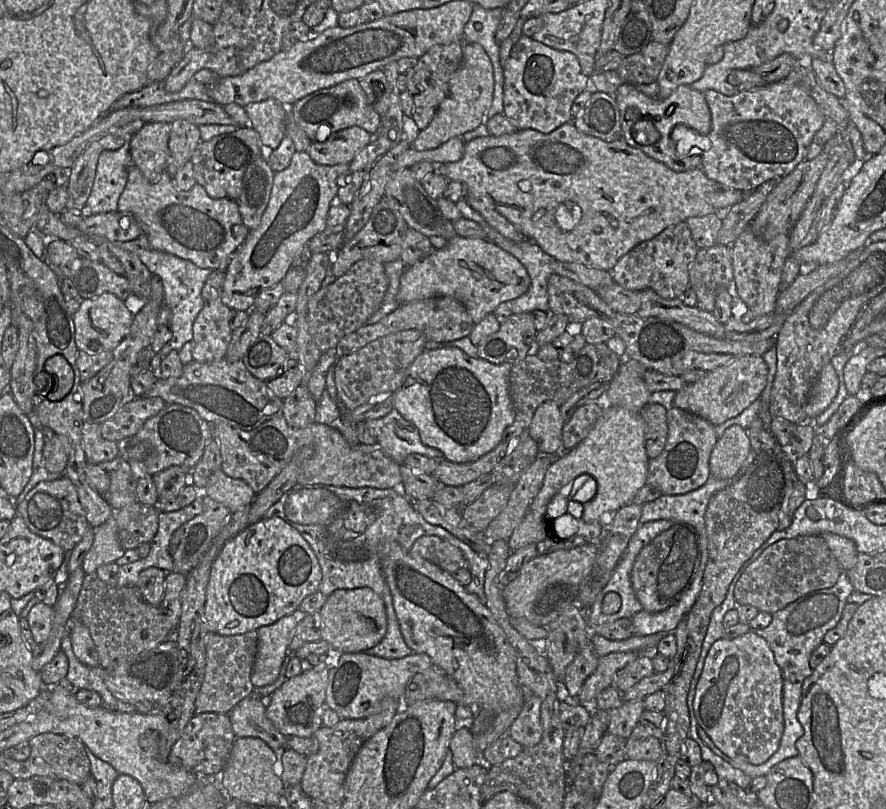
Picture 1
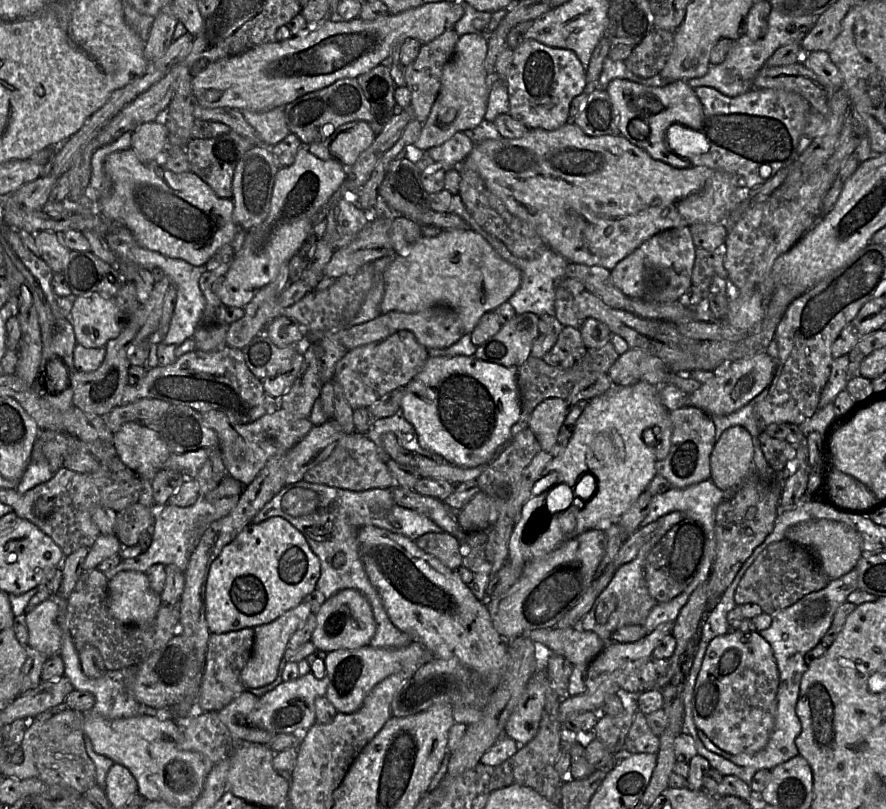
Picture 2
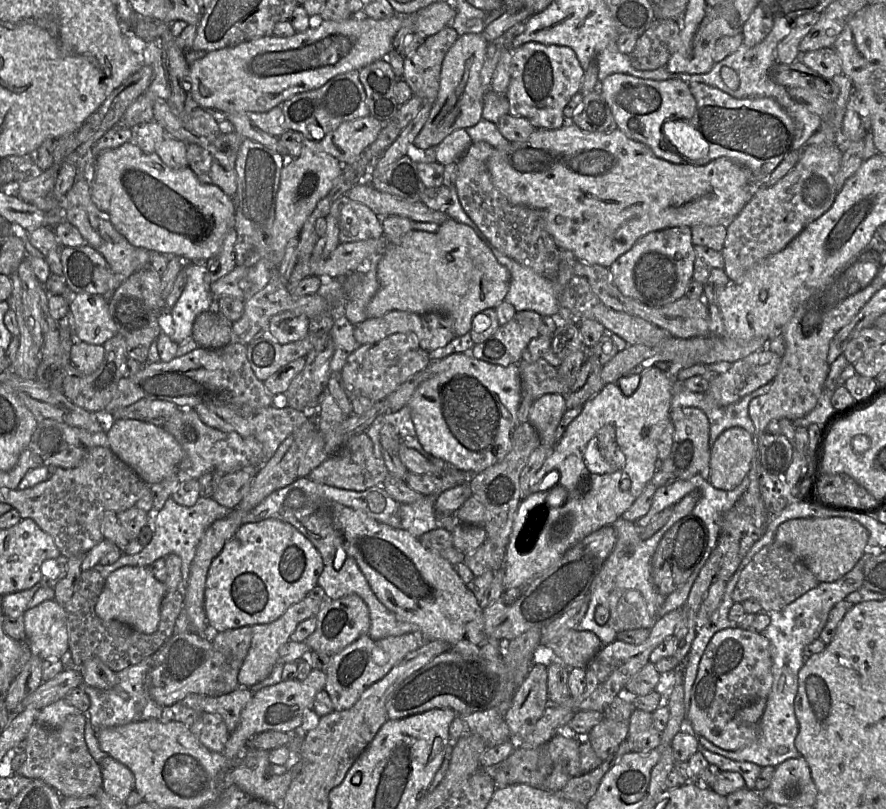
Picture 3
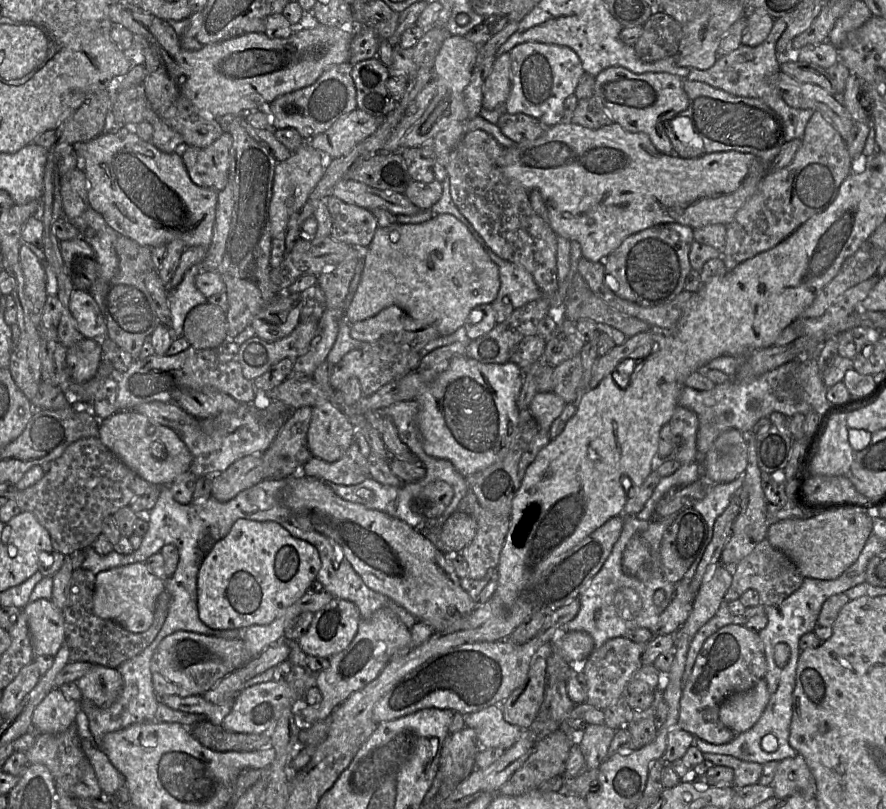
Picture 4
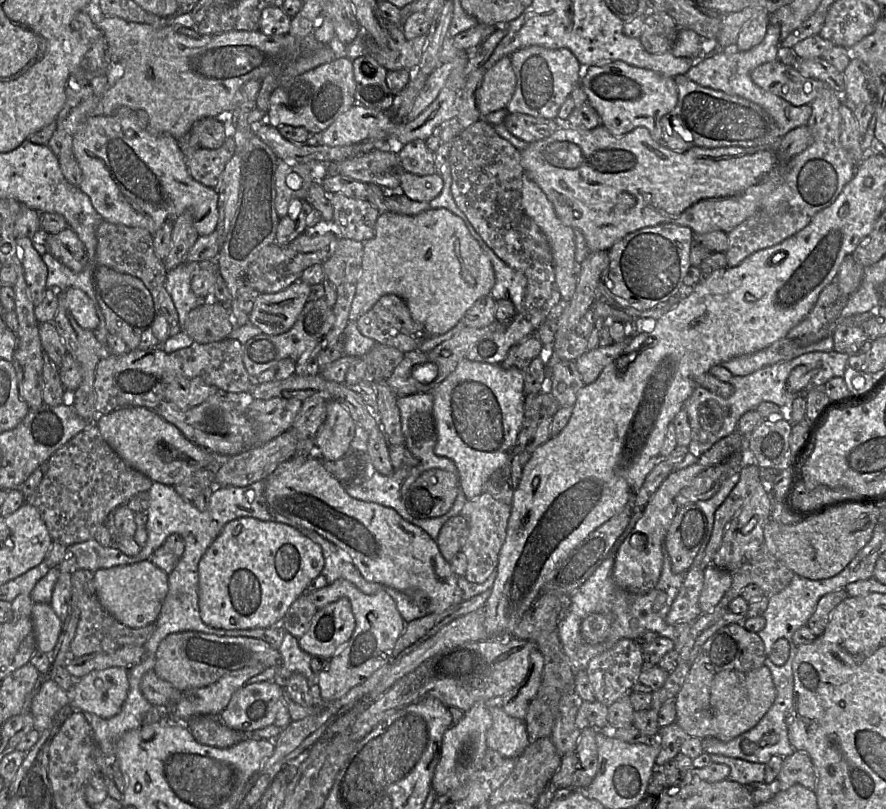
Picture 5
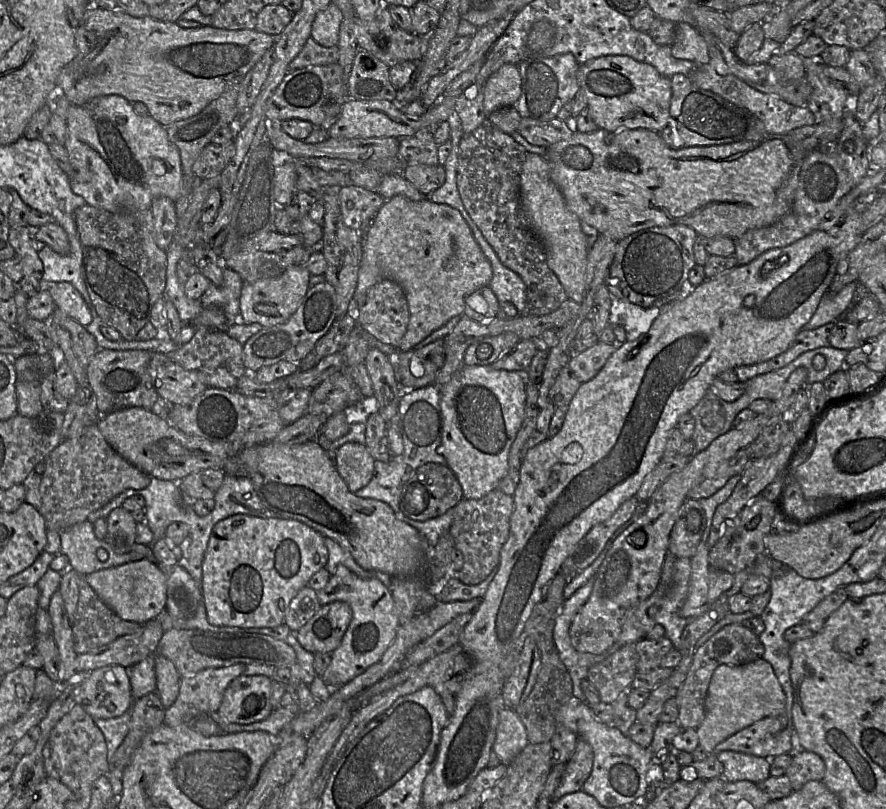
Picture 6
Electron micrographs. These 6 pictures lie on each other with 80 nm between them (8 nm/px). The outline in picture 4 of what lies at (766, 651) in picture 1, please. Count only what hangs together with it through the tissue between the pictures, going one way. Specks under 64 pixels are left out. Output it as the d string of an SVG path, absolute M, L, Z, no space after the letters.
M739 624L720 628L703 643L682 689L678 726L715 745L732 741L737 734L720 721L720 706L729 696L751 689L765 674L765 647L758 633Z

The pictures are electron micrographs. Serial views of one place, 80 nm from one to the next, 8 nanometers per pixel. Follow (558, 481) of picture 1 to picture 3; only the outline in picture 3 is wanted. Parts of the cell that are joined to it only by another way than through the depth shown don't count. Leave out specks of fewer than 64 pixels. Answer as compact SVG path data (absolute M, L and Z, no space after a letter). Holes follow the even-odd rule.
M655 366L644 368L638 383L632 383L630 391L609 383L583 405L580 415L568 425L561 441L555 444L542 467L531 478L529 494L518 506L503 564L506 590L530 581L586 536L612 525L641 495L657 470L658 442L671 421L674 380ZM554 470L559 472L558 485L566 490L567 495L562 502L552 498L553 504L548 505L552 489L539 490L539 485ZM623 479L631 482L626 491L620 487ZM584 483L587 483L587 488L582 490ZM536 512L539 519L531 528L531 525L526 525L526 519Z

